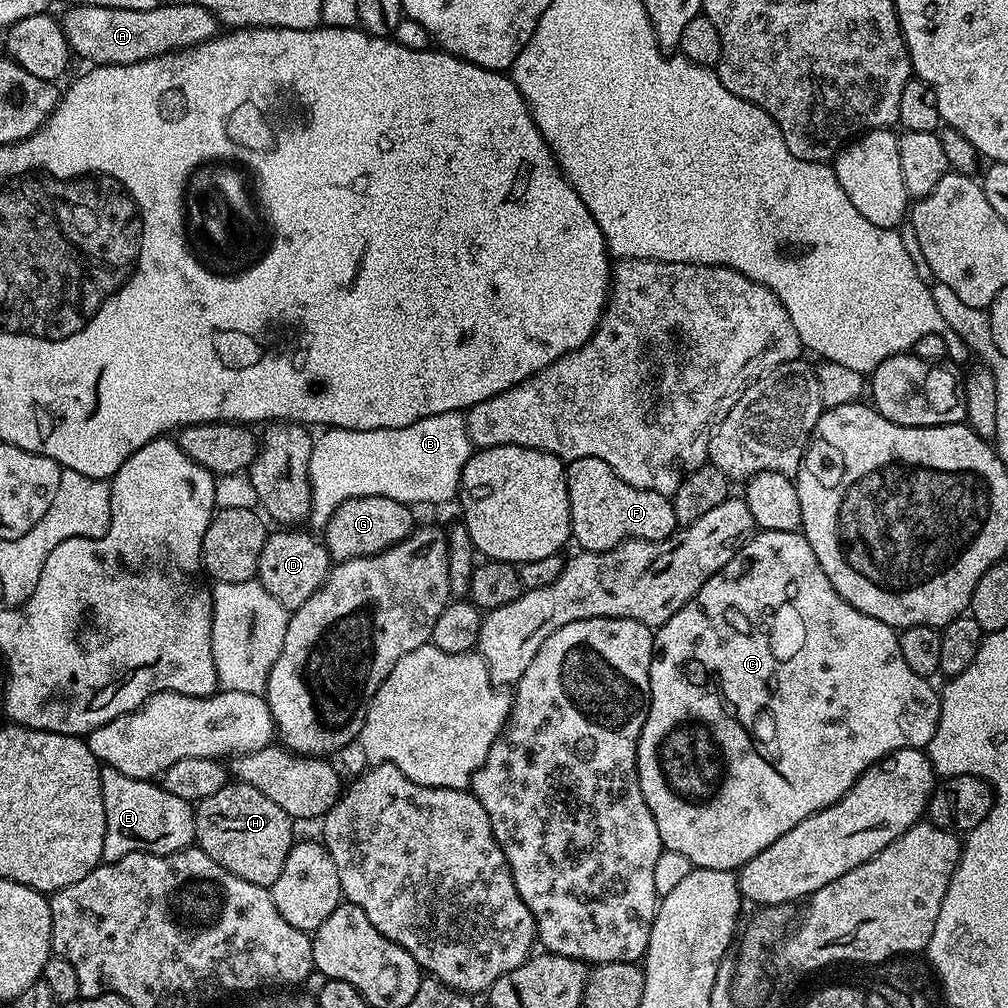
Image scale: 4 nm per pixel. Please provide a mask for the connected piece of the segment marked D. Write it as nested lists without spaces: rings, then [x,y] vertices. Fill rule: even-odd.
[[[300,530],[276,531],[280,532],[273,531],[262,546],[256,578],[266,590],[266,594],[278,598],[278,602],[282,602],[284,608],[295,610],[322,587],[325,578],[334,567],[334,561],[317,537],[315,540],[304,532],[296,532]]]

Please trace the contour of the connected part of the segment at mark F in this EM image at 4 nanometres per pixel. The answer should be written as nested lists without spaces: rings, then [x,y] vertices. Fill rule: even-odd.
[[[578,458],[571,461],[566,468],[568,474],[568,497],[570,498],[570,518],[572,519],[573,541],[580,543],[585,552],[605,552],[616,548],[625,540],[664,540],[676,531],[676,515],[671,499],[654,490],[642,490],[638,486],[630,486],[630,482],[622,482],[602,458]]]

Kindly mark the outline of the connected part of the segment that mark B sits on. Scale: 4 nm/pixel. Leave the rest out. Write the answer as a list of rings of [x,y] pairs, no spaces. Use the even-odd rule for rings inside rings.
[[[447,412],[446,414],[434,414],[430,418],[422,418],[410,426],[401,428],[379,428],[378,430],[350,430],[349,428],[328,428],[321,436],[315,437],[308,463],[308,481],[312,487],[312,514],[310,524],[316,527],[316,530],[323,529],[324,525],[332,519],[332,516],[347,502],[350,498],[362,498],[363,496],[381,496],[382,498],[394,498],[394,502],[402,502],[409,506],[416,504],[444,504],[447,500],[455,501],[458,496],[460,486],[460,475],[466,466],[466,462],[472,456],[474,445],[472,439],[468,437],[468,422],[461,413]]]

